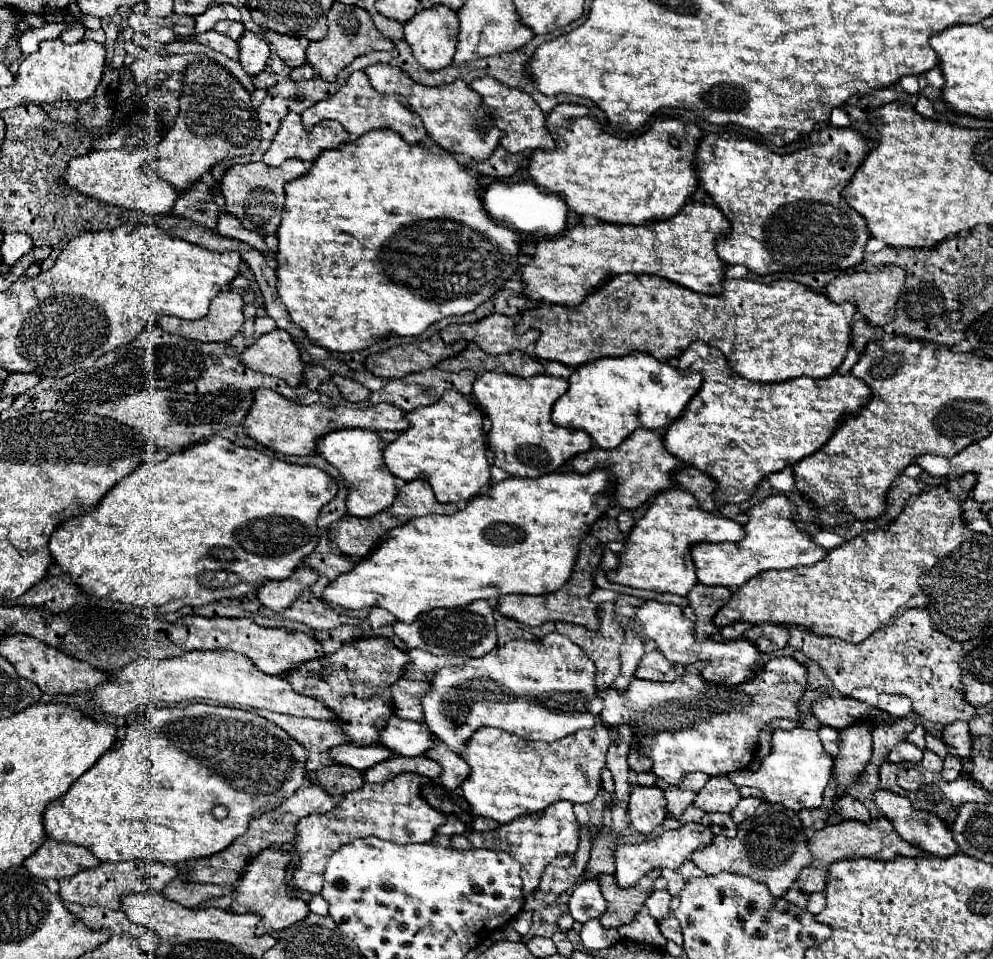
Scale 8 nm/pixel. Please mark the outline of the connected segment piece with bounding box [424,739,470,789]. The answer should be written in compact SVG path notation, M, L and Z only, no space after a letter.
M434 739L434 747L428 749L424 755L434 759L438 765L442 765L440 783L446 789L456 789L462 783L462 779L466 779L466 775L470 773L468 763L458 753L450 751L440 739Z

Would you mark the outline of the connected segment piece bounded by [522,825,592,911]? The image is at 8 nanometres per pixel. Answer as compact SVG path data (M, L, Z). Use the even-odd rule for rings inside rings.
M580 825L580 843L574 855L566 855L554 859L542 877L542 885L524 899L522 911L536 911L552 903L562 891L568 891L572 885L580 881L590 861L590 847L592 847L592 831L586 825Z

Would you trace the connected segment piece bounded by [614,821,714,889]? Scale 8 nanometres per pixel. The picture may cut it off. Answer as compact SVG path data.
M686 823L674 831L666 831L662 837L658 839L652 839L652 841L646 841L646 843L640 843L640 845L618 845L614 857L616 857L616 883L618 887L632 887L634 883L638 883L644 875L648 875L652 869L664 869L664 867L670 867L670 869L680 869L684 861L688 861L696 851L704 851L714 839L714 833L704 827L702 823Z

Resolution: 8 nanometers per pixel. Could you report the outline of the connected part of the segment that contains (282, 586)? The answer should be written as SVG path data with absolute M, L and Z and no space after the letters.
M298 567L298 571L294 571L294 575L290 575L290 579L284 579L284 581L272 581L270 579L270 581L266 581L256 591L256 597L266 609L280 613L286 607L290 607L290 603L294 603L294 599L298 599L298 595L304 589L314 585L316 579L318 579L318 575L314 571L310 571L308 567Z

